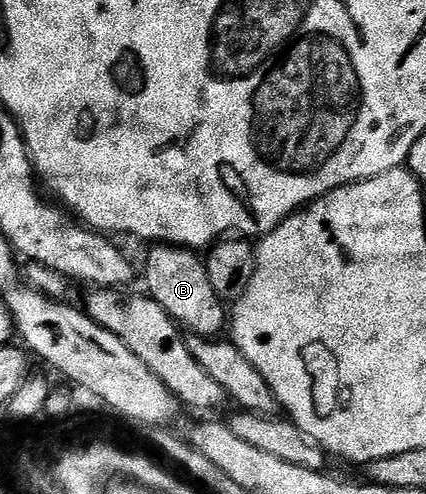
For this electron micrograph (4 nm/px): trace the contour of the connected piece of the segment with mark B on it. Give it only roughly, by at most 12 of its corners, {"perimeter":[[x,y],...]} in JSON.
{"perimeter":[[156,244],[144,284],[185,333],[216,338],[226,304],[195,251]]}

